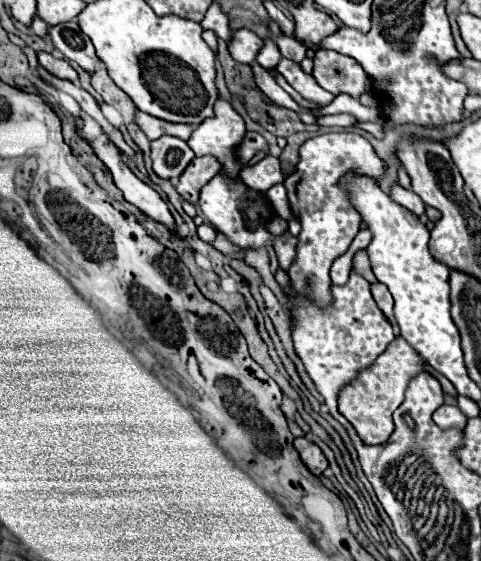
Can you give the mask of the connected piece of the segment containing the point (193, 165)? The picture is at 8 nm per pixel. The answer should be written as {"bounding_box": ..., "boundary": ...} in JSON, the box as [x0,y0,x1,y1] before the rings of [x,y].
{"bounding_box":[176,156,218,208],"boundary":[[[212,156],[194,158],[190,162],[190,168],[186,168],[186,172],[182,172],[176,190],[186,202],[190,202],[198,208],[198,194],[200,194],[202,186],[208,184],[216,174],[218,174],[218,162],[212,160]]]}

